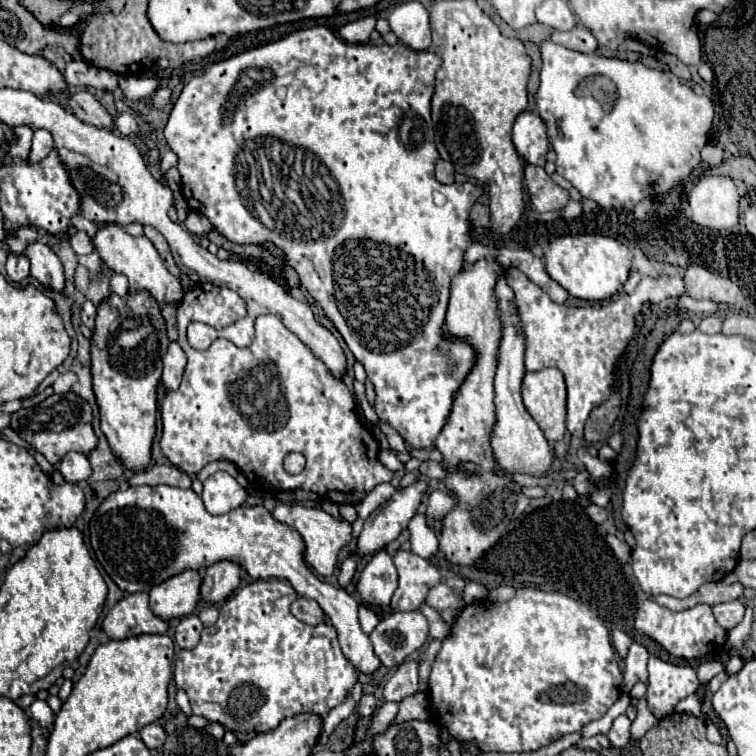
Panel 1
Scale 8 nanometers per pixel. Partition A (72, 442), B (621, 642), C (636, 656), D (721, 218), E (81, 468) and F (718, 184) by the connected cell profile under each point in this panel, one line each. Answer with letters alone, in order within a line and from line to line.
A
B
C
D F
E

